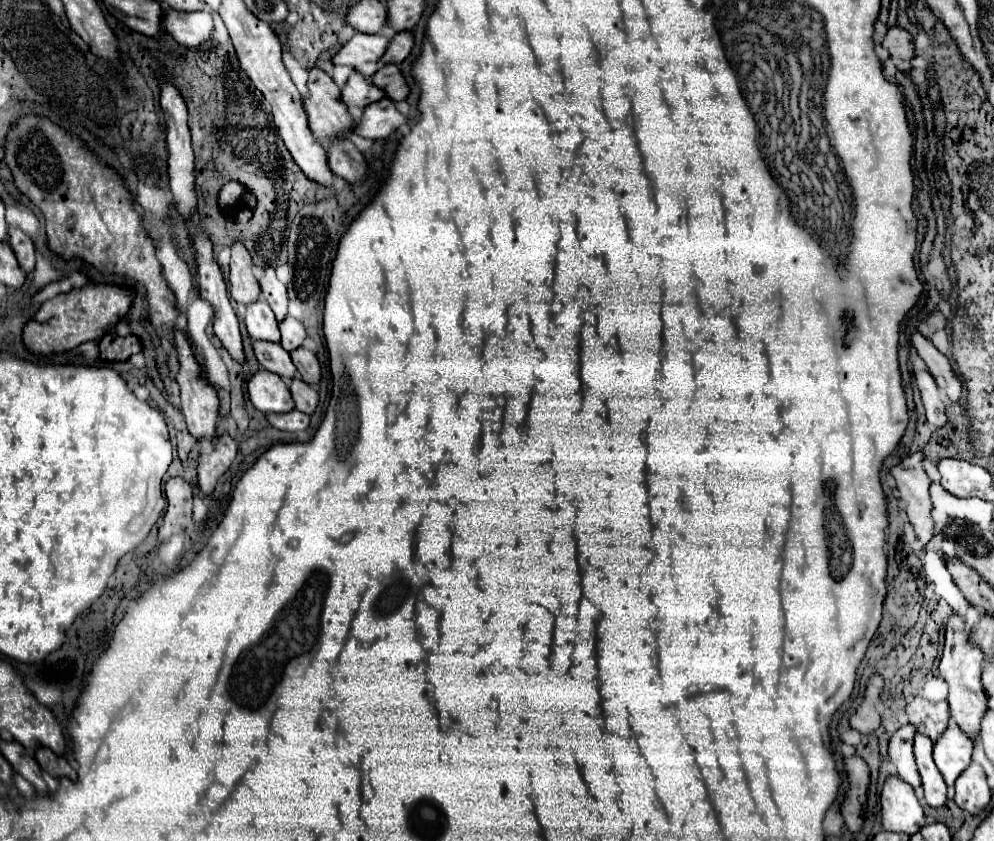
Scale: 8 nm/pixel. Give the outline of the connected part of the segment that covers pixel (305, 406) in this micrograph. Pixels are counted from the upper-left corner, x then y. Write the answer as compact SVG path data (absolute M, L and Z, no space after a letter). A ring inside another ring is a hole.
M294 377L290 383L290 393L292 399L296 403L296 409L302 413L314 413L314 409L318 407L318 393L316 389L312 389L308 383L304 383L300 377Z

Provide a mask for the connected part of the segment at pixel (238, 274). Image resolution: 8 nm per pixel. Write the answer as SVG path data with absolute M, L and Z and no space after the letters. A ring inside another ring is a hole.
M242 243L232 245L232 259L230 259L230 297L240 303L248 305L260 297L260 283L252 271L254 263L250 253Z

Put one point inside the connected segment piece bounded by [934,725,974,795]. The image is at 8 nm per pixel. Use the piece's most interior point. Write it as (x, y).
(952, 751)

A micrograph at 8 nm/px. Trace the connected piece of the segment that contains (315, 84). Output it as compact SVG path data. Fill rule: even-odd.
M314 67L310 69L308 89L310 95L304 99L304 109L314 137L326 143L328 135L350 135L354 119L348 107L340 103L340 87L324 71Z

